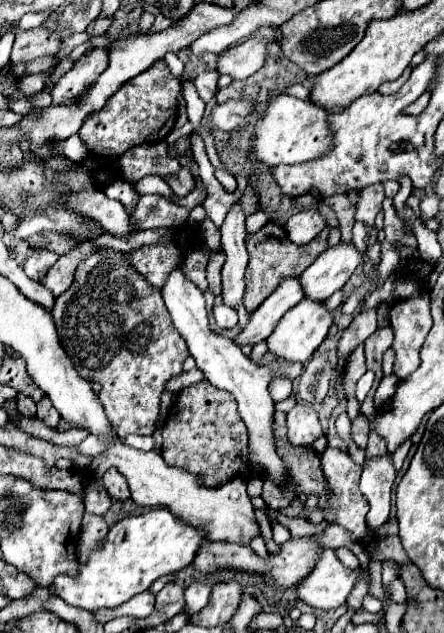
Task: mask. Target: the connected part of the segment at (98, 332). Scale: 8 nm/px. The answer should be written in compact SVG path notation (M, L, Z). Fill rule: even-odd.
M104 247L80 261L70 289L56 299L52 317L60 333L60 343L72 357L72 363L76 365L80 377L98 381L102 385L98 397L104 405L106 417L112 421L114 431L122 439L132 433L152 435L160 415L160 397L164 391L164 383L170 377L182 373L182 365L190 355L184 337L176 333L176 327L170 321L160 291L152 289L152 285L148 285L148 281L144 281L144 277L140 277L140 273L136 273L136 269L128 265L128 261L124 261L122 251Z

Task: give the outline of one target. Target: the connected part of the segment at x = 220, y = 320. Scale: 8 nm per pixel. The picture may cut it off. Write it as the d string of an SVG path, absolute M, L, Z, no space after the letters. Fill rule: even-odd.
M224 303L218 305L218 307L214 307L214 319L216 319L216 325L218 325L218 327L224 327L224 329L236 327L236 323L238 323L236 311L234 311L232 307L224 305Z

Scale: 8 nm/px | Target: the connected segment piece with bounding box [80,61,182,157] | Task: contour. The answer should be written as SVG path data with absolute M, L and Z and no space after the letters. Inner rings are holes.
M156 61L150 69L136 75L136 79L126 81L120 91L116 91L106 101L104 109L90 113L84 119L84 125L80 127L80 139L96 157L122 155L130 147L156 143L160 137L166 137L174 129L180 89L180 81L176 83L176 77L168 71L168 67Z

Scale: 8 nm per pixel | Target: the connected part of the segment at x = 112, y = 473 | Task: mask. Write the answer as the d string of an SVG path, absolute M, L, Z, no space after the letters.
M114 467L109 468L102 477L102 484L110 497L118 501L126 501L130 497L130 490L124 476Z

